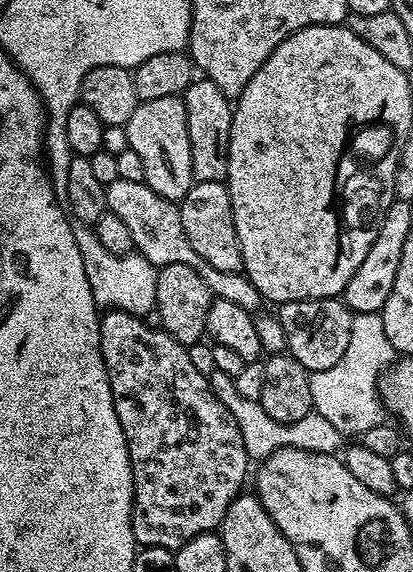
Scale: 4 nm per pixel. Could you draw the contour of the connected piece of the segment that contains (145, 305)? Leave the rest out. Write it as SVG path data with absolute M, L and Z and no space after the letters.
M77 223L73 232L75 245L79 245L79 257L83 257L83 273L87 273L87 285L91 285L93 300L96 301L98 308L126 311L138 317L152 316L157 306L155 281L158 268L136 253L127 255L107 253L107 248L99 242L96 230L88 223Z

